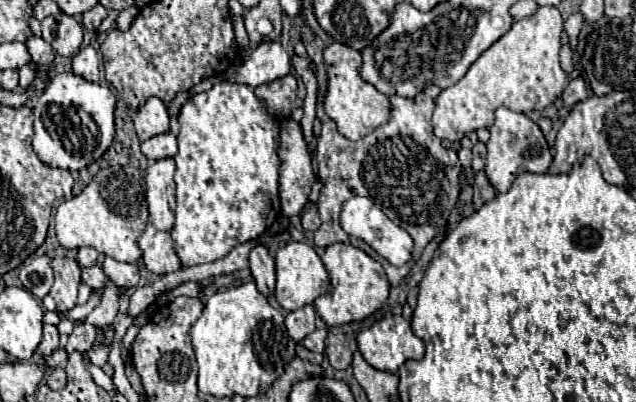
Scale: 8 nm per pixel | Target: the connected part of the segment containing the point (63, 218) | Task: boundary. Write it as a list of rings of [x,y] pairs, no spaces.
[[[104,167],[100,169],[88,187],[70,201],[64,201],[56,209],[56,235],[64,249],[76,251],[80,247],[94,247],[116,261],[136,263],[142,257],[138,237],[148,223],[148,207],[144,195],[142,173],[134,167]]]

